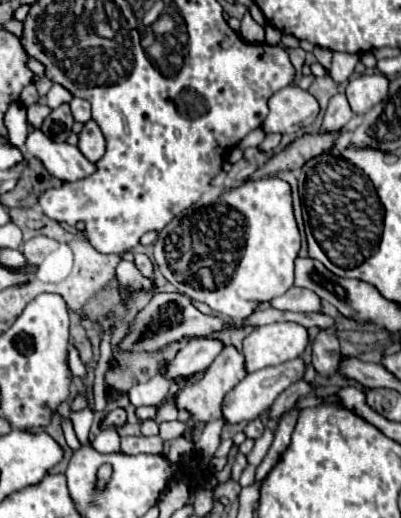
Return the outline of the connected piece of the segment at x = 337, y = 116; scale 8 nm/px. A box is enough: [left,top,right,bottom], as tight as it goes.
[320,94,354,132]

